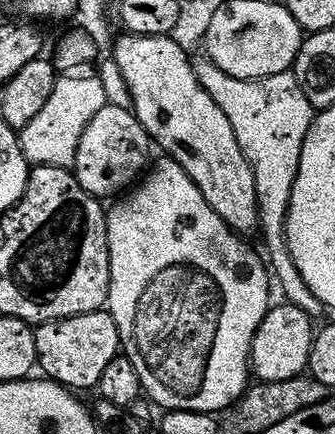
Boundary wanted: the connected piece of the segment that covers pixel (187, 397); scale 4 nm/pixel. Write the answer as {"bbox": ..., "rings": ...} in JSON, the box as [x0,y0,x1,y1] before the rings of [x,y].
{"bbox":[106,160,269,415],"rings":[[[170,160],[162,161],[157,163],[155,167],[152,165],[142,175],[138,185],[126,196],[120,197],[116,201],[120,202],[112,210],[110,207],[106,211],[107,247],[109,248],[109,268],[111,269],[106,309],[113,316],[113,320],[117,324],[119,345],[122,353],[126,354],[129,360],[133,360],[133,368],[137,368],[137,376],[141,376],[143,394],[146,397],[151,397],[157,405],[163,406],[162,409],[164,411],[192,410],[193,412],[214,415],[216,413],[215,410],[224,409],[223,411],[226,411],[228,407],[243,395],[244,390],[249,385],[247,374],[249,378],[251,341],[261,324],[261,320],[267,315],[269,309],[269,301],[267,302],[269,270],[265,265],[264,259],[261,257],[260,251],[258,249],[255,251],[247,243],[247,240],[244,240],[235,231],[231,230],[225,224],[225,220],[221,220],[221,216],[217,216],[217,212],[213,212],[213,208],[209,208],[209,204],[205,204],[205,196],[201,196],[197,184],[185,172],[185,168],[181,168]]]}

